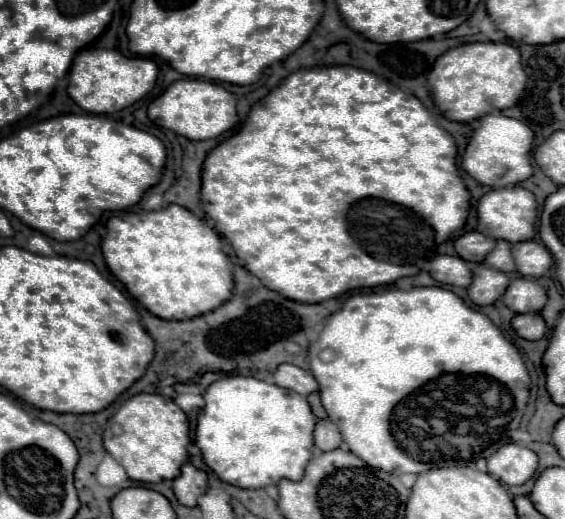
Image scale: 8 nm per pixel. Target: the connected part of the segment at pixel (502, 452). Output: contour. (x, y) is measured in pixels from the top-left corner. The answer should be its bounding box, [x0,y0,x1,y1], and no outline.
[487,443,537,485]

